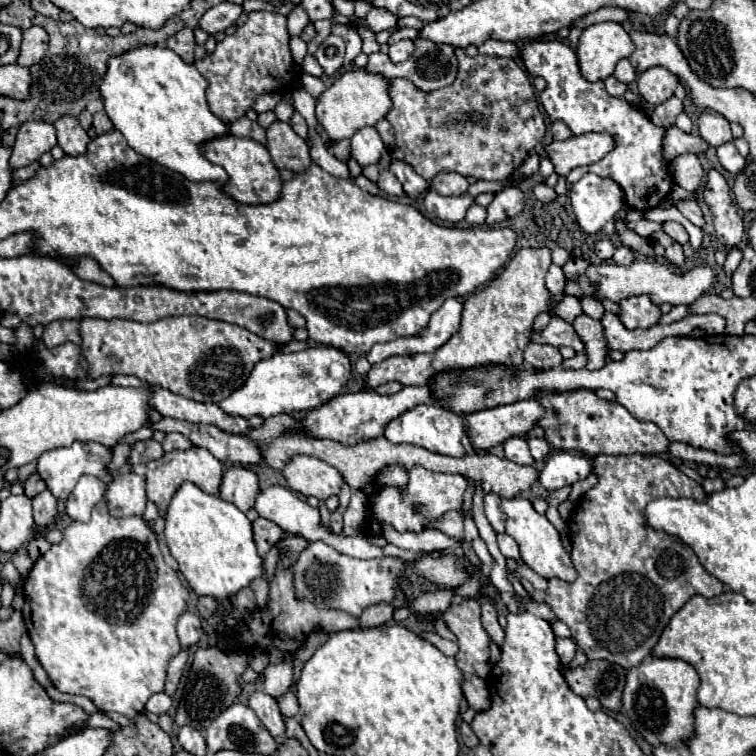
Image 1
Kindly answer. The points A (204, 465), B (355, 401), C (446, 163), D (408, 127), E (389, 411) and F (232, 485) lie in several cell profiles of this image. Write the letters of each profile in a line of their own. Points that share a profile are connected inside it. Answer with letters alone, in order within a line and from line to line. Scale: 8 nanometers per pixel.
A
B E
C D
F

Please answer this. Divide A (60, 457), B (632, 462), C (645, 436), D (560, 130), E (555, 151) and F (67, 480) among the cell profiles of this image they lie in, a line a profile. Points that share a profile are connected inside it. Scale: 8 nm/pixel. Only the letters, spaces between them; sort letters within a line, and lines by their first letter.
A F
B
C
D
E

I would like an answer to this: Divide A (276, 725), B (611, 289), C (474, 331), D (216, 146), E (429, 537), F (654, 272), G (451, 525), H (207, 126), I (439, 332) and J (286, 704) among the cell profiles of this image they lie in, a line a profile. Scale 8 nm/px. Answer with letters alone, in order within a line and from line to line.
A
B F
C
D
E
G
H
I
J

